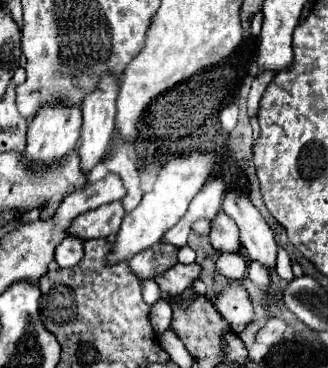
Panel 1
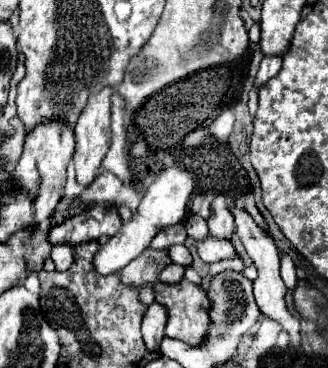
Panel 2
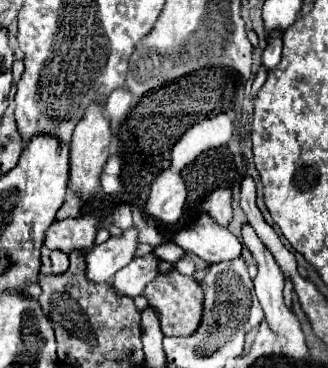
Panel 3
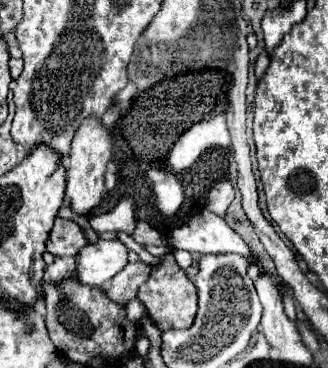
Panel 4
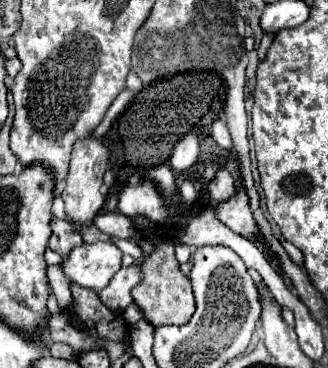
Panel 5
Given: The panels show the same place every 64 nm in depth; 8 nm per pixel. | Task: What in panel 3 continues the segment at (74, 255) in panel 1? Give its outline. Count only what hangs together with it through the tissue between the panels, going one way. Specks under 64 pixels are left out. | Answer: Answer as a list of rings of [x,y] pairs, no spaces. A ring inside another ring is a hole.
[[[50,252],[50,260],[52,260],[52,274],[64,274],[70,266],[68,256],[64,252]]]

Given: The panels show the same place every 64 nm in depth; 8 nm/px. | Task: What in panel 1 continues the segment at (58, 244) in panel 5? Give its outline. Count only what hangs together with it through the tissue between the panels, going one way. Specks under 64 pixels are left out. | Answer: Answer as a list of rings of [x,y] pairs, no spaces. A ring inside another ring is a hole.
[[[122,202],[104,204],[92,212],[84,212],[72,220],[68,232],[80,240],[92,240],[92,238],[106,238],[110,234],[116,234],[124,218]]]

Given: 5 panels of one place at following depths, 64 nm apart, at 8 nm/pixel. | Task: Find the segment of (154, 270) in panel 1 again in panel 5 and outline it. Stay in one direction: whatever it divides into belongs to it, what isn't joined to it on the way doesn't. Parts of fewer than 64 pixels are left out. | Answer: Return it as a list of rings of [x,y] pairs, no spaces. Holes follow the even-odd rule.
[[[128,266],[114,274],[110,284],[98,292],[102,304],[114,312],[124,312],[132,304],[130,290],[140,282],[140,266]]]

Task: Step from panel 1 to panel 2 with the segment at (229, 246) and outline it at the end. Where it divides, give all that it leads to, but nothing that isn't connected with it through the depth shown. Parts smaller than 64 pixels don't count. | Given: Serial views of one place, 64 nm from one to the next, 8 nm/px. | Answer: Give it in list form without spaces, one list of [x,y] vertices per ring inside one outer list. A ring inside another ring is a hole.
[[[216,194],[210,206],[210,218],[208,218],[210,234],[212,236],[222,236],[222,238],[232,238],[234,234],[234,216],[228,206],[228,198],[224,194]]]

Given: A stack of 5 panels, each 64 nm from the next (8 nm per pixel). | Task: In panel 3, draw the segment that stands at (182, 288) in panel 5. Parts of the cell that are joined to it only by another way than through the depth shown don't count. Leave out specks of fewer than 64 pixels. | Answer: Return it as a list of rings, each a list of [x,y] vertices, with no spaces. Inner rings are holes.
[[[178,270],[158,274],[156,280],[152,280],[144,288],[142,296],[148,300],[152,310],[160,316],[160,326],[164,336],[190,336],[202,320],[202,298],[204,298],[202,288],[194,278],[184,276]]]

